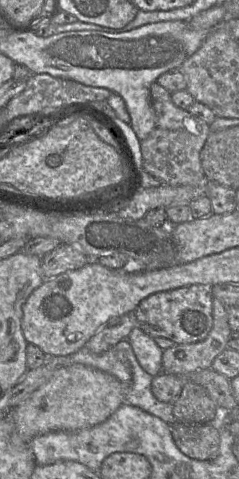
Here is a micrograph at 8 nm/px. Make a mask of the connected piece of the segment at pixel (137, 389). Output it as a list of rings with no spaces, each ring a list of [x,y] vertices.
[[[127,339],[121,340],[113,348],[102,353],[95,354],[87,349],[86,346],[79,351],[66,356],[46,356],[46,362],[54,367],[66,367],[73,364],[82,364],[91,368],[98,369],[117,378],[122,383],[130,384],[130,391],[125,396],[125,403],[138,407],[151,415],[154,415],[168,424],[173,424],[176,419],[173,414],[173,404],[160,402],[152,392],[153,376],[148,374],[139,364],[132,346]]]

